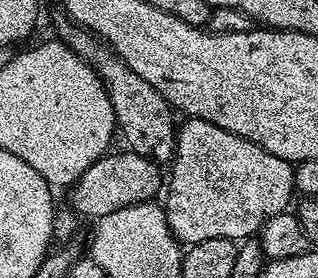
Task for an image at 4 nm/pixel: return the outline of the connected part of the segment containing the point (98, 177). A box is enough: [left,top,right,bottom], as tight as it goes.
[70,150,161,218]

